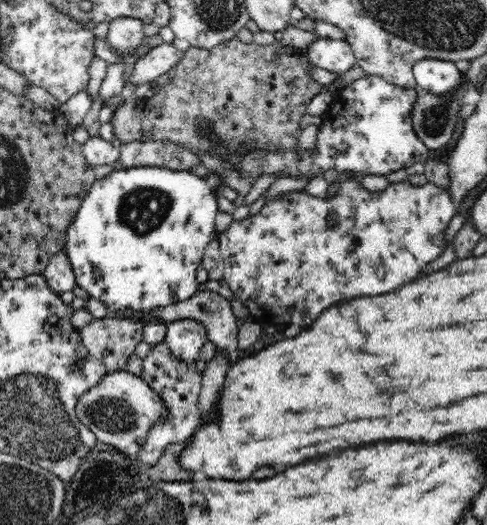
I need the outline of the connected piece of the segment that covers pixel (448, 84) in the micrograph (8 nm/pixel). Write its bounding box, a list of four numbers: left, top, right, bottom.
[412,59,462,96]

